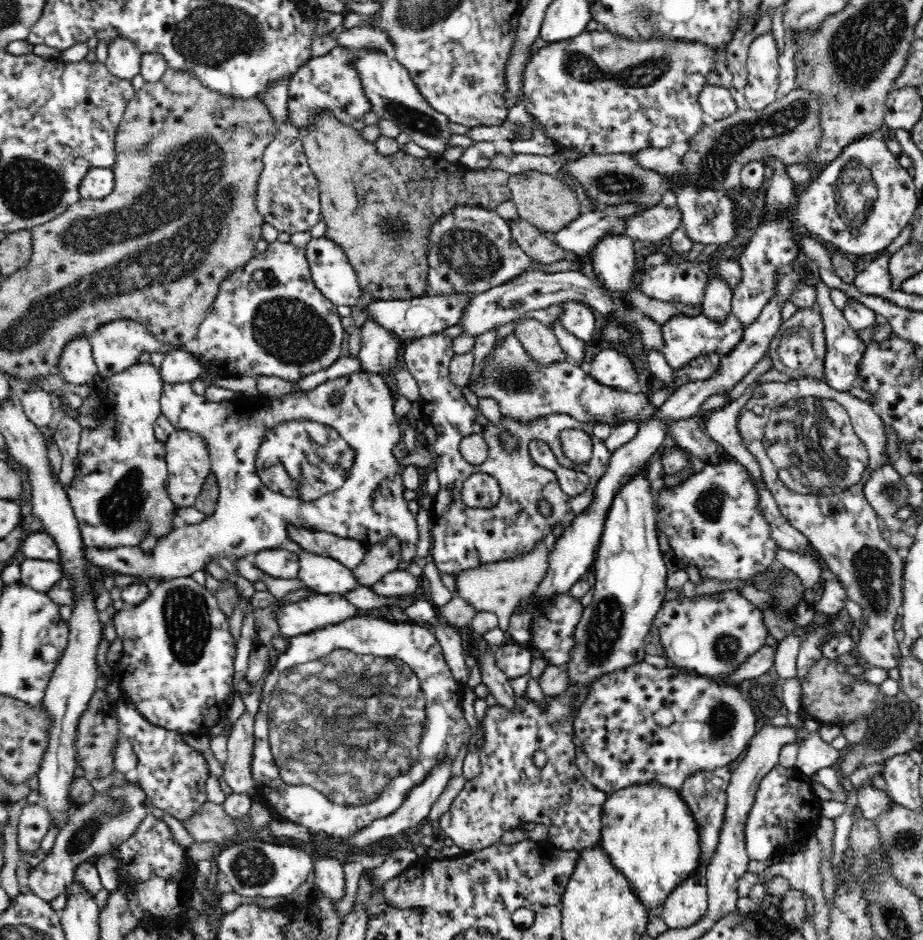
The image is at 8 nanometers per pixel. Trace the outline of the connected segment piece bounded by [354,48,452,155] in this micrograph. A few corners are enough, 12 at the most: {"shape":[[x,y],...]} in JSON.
{"shape":[[364,48],[354,67],[378,118],[435,155],[450,119],[395,59]]}

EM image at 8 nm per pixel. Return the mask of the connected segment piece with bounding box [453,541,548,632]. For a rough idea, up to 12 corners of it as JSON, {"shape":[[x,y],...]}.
{"shape":[[544,542],[456,574],[454,596],[504,632],[546,576]]}

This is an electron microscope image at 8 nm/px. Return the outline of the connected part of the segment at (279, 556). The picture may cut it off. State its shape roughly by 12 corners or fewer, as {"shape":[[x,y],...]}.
{"shape":[[284,549],[250,556],[276,578],[298,578],[299,558]]}

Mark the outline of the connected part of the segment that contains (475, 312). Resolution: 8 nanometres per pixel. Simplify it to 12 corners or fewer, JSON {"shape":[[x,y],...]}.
{"shape":[[532,270],[478,293],[462,321],[476,338],[569,301],[626,322],[661,353],[661,326],[580,271]]}

